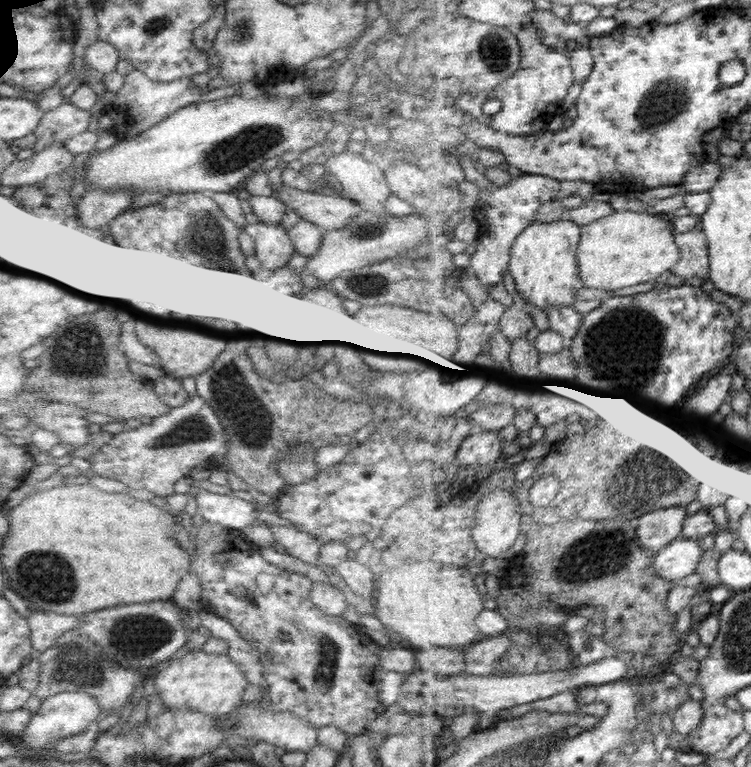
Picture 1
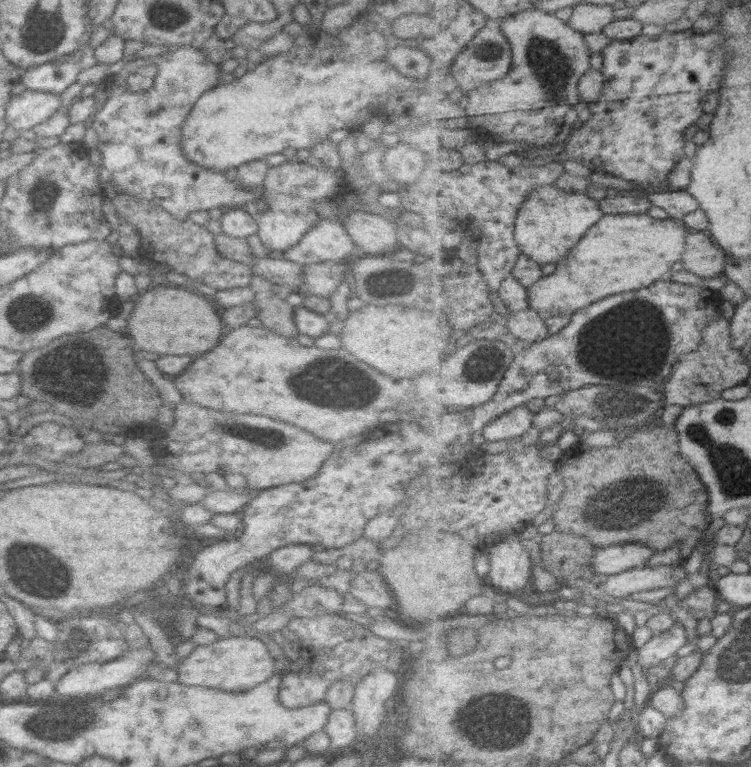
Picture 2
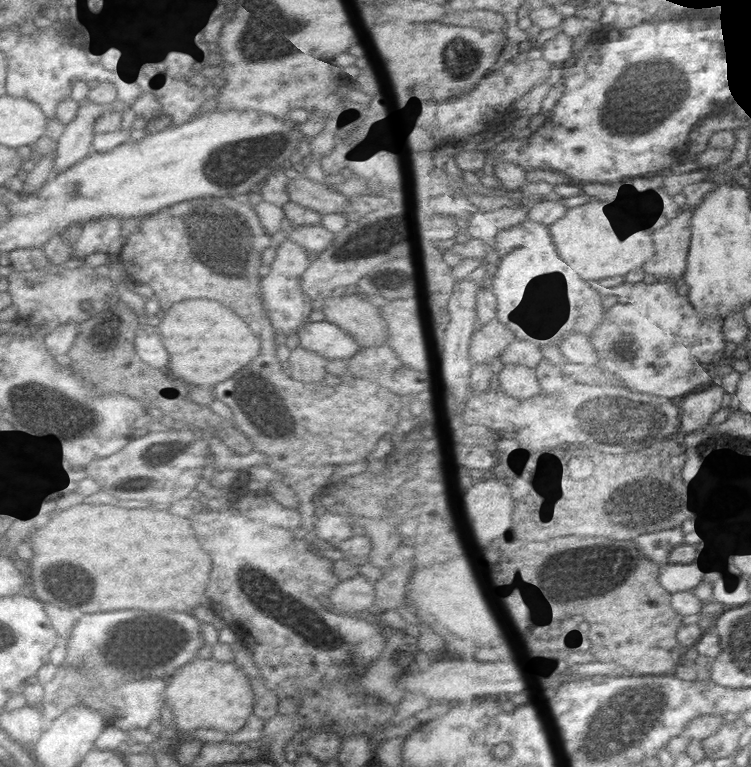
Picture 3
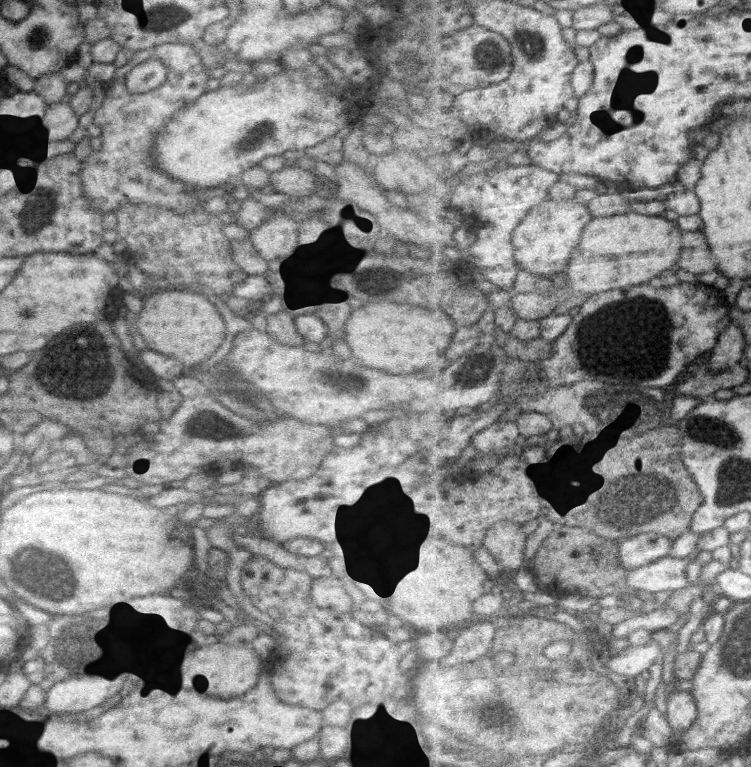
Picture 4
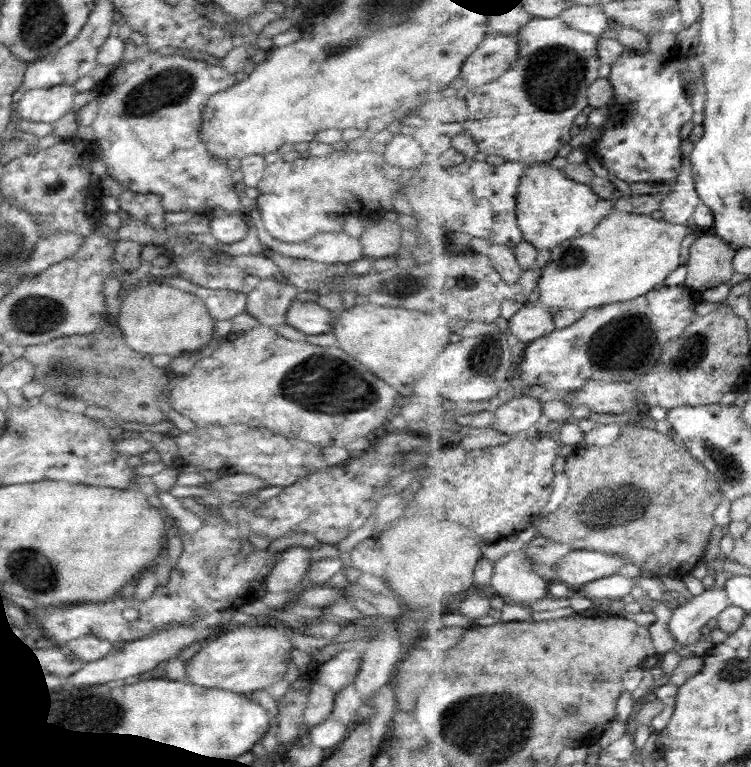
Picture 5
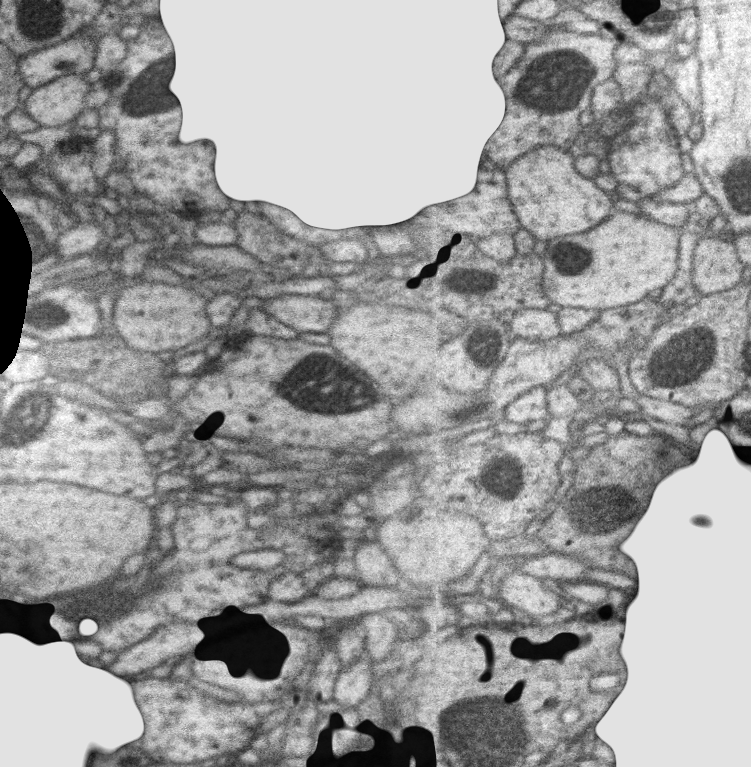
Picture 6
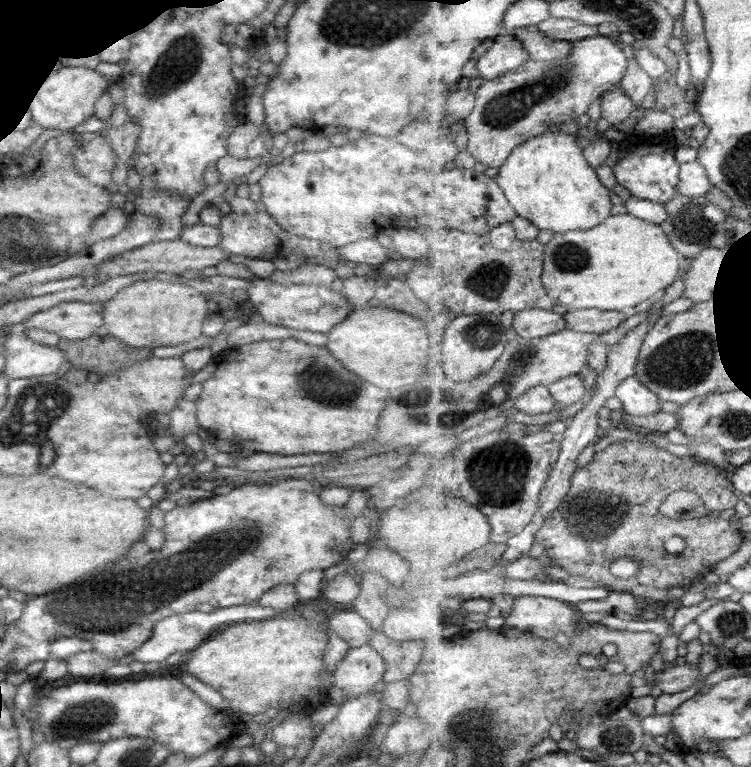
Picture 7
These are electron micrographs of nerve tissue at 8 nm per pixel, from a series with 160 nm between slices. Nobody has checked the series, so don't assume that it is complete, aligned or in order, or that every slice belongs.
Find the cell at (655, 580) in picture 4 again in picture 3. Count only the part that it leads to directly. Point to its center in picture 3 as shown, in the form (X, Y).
(678, 579)

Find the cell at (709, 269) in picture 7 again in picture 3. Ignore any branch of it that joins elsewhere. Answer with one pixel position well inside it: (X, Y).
(673, 242)

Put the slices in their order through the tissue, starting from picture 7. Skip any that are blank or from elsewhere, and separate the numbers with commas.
7, 6, 5, 2, 4, 1, 3

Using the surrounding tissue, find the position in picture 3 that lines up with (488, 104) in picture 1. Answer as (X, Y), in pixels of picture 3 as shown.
(454, 106)

